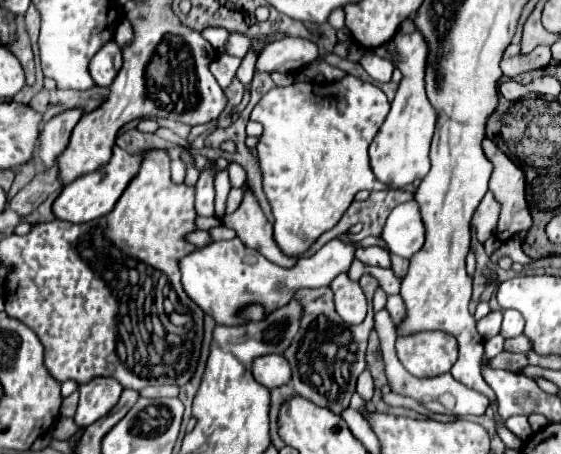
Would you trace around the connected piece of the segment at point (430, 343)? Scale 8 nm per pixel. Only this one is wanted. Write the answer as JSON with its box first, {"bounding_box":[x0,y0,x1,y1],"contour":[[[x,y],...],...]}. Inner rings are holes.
{"bounding_box":[397,332,459,378],"contour":[[[415,332],[397,338],[397,356],[413,376],[431,378],[453,368],[459,356],[459,346],[455,336],[447,332]]]}

